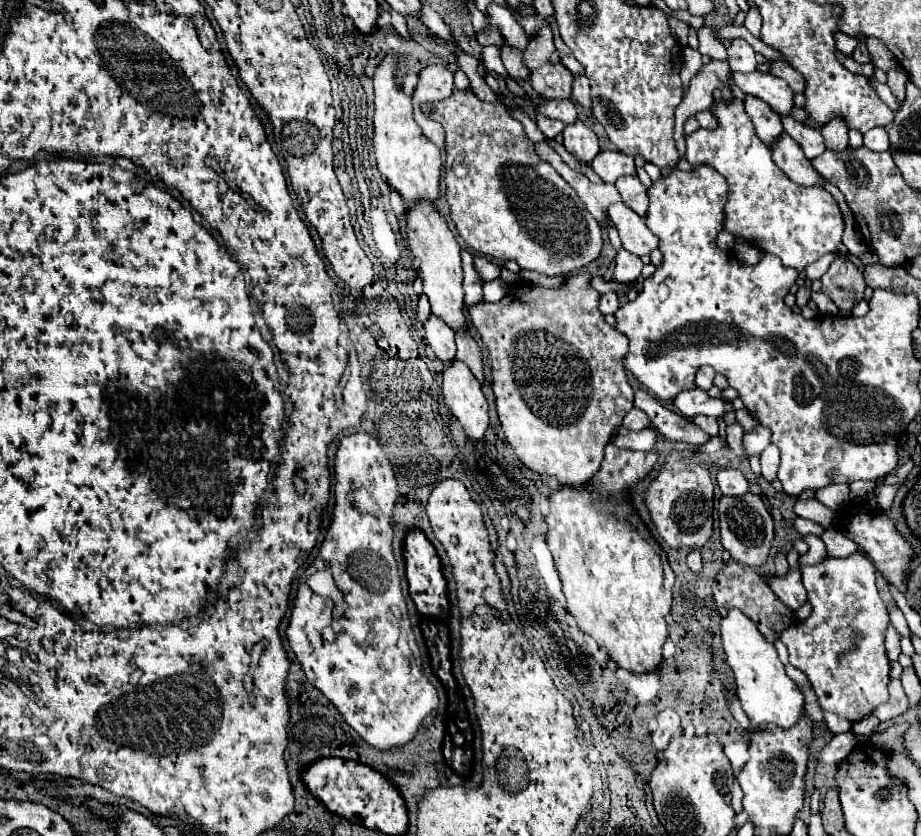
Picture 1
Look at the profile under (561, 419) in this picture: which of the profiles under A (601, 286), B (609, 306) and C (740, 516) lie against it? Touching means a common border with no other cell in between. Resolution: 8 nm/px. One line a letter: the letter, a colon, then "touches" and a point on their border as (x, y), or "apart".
A: touches (593, 286)
B: touches (599, 307)
C: apart

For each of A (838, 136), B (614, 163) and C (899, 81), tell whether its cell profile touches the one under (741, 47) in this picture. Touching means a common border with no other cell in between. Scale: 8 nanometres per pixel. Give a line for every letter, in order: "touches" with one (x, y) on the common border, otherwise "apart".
A: apart
B: apart
C: apart

